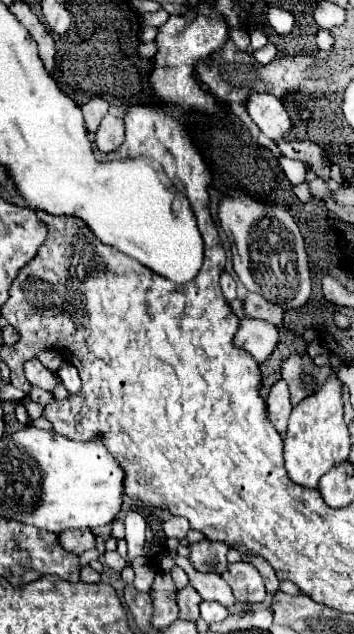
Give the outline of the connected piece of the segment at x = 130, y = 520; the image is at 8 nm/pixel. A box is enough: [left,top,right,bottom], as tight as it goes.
[124,510,147,558]

